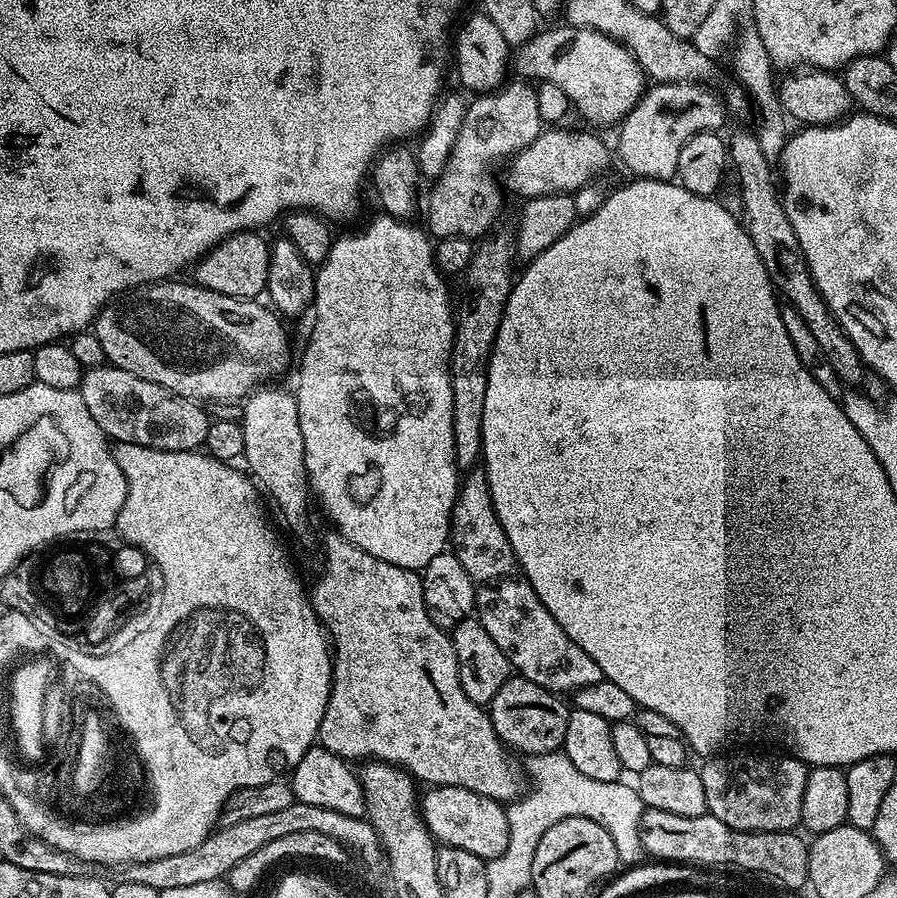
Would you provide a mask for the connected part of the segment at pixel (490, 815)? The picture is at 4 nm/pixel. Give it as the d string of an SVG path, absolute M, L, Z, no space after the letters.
M445 784L429 787L425 792L428 793L425 796L423 793L418 804L419 812L437 845L458 850L470 850L470 854L482 858L485 862L498 858L498 854L502 854L506 850L506 846L510 842L510 826L508 825L507 807L501 801L491 800L482 794L474 794L474 790Z

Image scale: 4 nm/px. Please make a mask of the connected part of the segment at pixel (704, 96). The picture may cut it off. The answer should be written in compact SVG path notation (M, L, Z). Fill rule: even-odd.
M670 80L656 82L645 91L640 101L628 111L619 125L620 141L616 148L620 151L620 160L632 171L631 175L636 178L648 180L672 180L678 170L678 158L682 154L682 146L690 142L690 138L698 132L714 132L723 129L725 103L715 96L705 85L700 82L686 80Z

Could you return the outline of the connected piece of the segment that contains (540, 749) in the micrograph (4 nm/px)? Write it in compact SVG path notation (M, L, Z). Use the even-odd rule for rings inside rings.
M512 674L506 682L502 682L502 690L494 694L486 711L501 744L513 753L524 752L527 757L537 756L546 752L558 752L564 747L570 708L560 700L563 699L557 693L530 682L525 676Z

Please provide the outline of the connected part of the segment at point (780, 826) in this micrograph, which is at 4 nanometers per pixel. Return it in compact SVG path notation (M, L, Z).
M717 754L703 761L704 768L699 769L702 778L702 787L706 789L706 802L708 803L708 812L714 818L726 822L739 832L790 832L800 824L800 815L802 814L802 794L806 790L806 778L808 777L809 765L803 764L791 754L780 754L784 756L728 756L732 754Z

